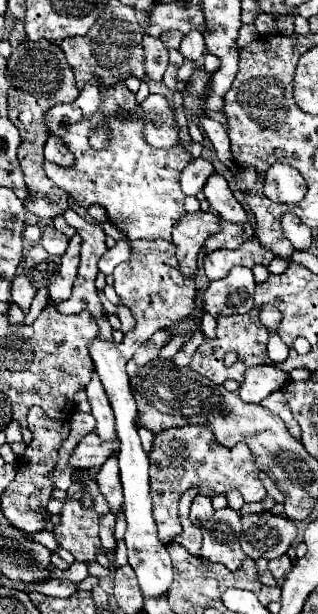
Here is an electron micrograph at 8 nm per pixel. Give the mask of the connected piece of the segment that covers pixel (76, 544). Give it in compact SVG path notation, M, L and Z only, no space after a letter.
M77 472L73 474L71 490L67 490L69 500L65 500L61 512L61 524L55 526L55 536L61 548L73 554L77 562L95 562L99 544L99 514L95 510L85 510L79 504L83 486L77 482Z

